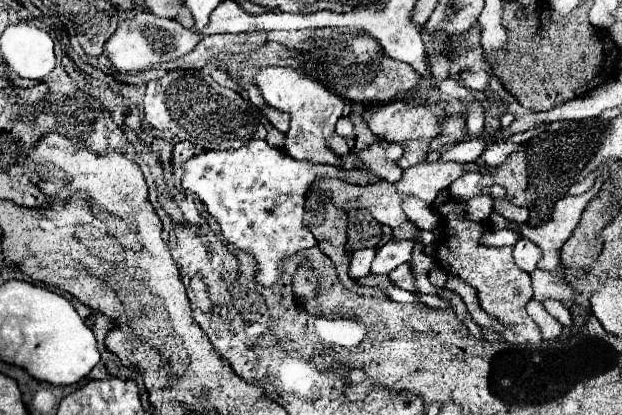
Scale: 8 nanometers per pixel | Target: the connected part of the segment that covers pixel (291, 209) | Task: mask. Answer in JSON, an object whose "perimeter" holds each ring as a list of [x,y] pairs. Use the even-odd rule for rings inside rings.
{"perimeter":[[[249,141],[241,149],[211,149],[193,155],[183,163],[181,187],[185,193],[193,193],[201,199],[209,215],[219,223],[219,231],[227,243],[255,257],[259,267],[255,281],[269,287],[281,279],[285,259],[317,245],[315,237],[303,227],[303,207],[307,187],[319,175],[337,177],[359,185],[379,181],[379,177],[369,173],[297,161],[285,151],[269,147],[267,141]]]}

